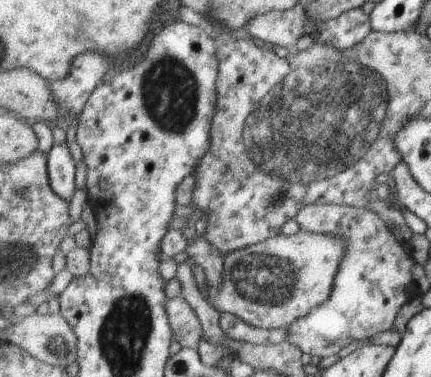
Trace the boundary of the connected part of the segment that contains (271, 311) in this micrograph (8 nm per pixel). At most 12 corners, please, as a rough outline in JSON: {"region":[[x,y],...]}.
{"region":[[299,229],[231,252],[210,302],[259,329],[330,300],[348,239]]}

